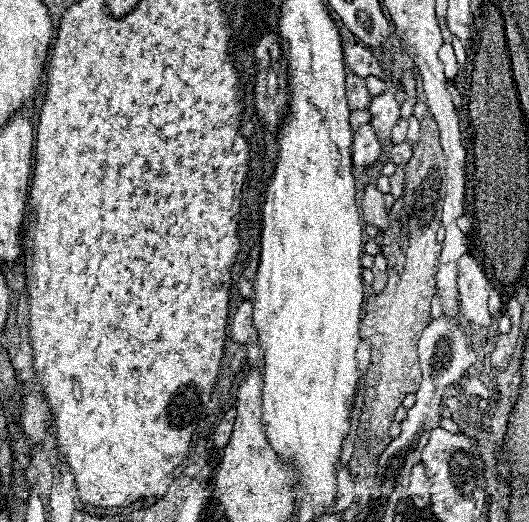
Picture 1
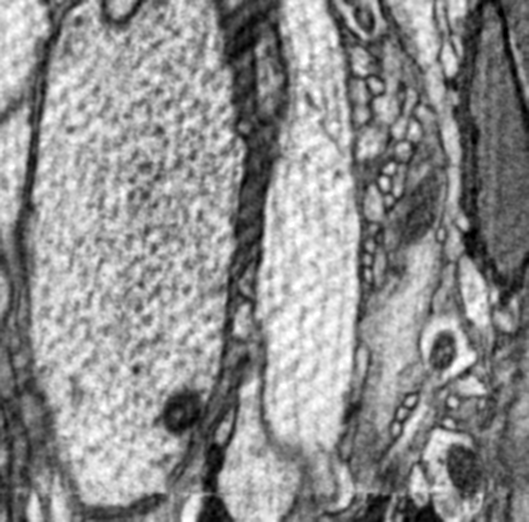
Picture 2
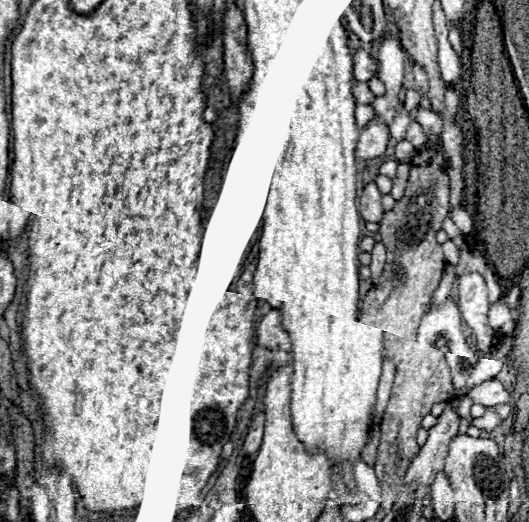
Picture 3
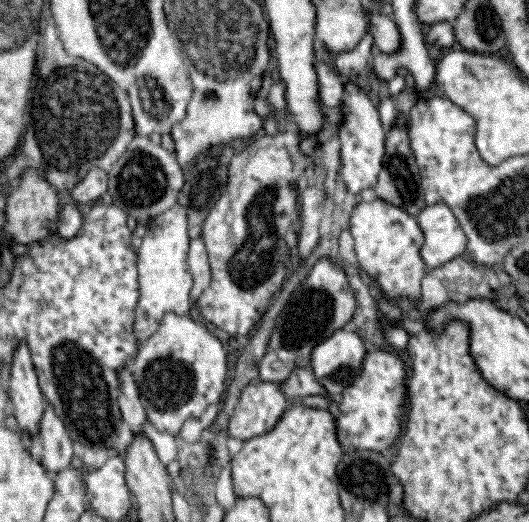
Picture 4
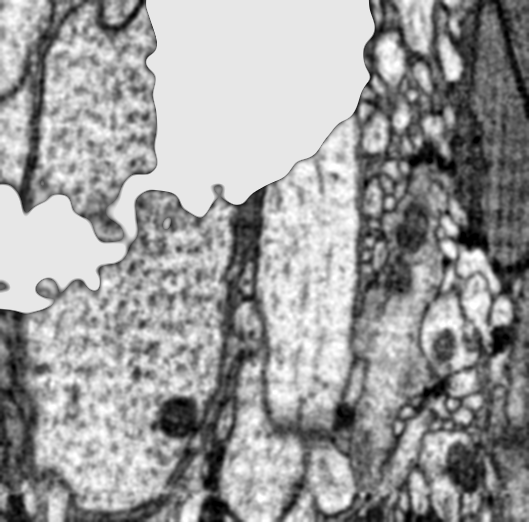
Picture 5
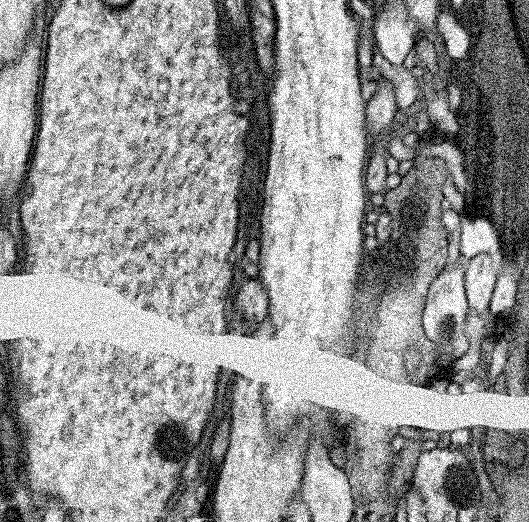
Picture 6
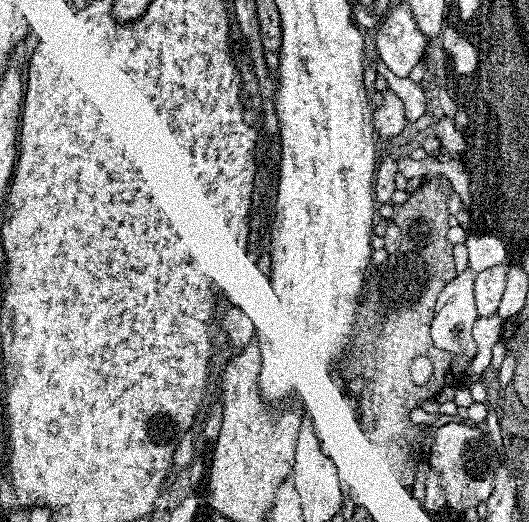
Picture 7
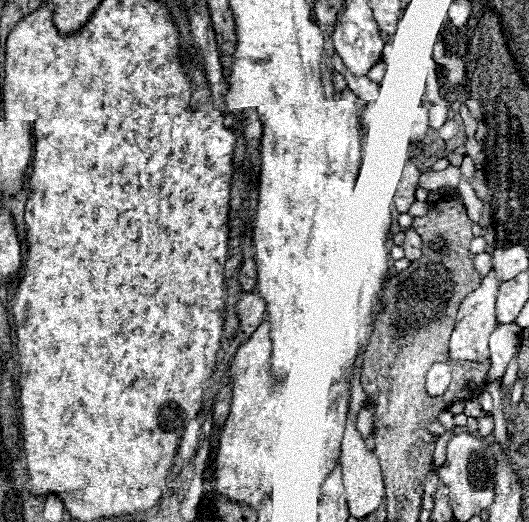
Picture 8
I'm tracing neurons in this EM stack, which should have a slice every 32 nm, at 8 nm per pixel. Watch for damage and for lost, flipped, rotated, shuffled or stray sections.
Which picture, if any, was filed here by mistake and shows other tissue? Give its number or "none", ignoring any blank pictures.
4

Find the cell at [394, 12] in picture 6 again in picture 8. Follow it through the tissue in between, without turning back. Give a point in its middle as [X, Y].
[357, 40]

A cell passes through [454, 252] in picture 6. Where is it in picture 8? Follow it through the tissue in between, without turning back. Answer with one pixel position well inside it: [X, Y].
[483, 262]

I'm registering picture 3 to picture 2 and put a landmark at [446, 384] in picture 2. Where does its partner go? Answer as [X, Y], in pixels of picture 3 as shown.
[470, 392]

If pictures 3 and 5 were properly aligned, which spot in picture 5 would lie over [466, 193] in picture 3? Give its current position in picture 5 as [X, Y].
[463, 191]

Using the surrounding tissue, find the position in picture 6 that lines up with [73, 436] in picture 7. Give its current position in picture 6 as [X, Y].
[85, 443]

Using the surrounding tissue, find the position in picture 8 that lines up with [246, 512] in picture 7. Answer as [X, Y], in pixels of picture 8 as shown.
[251, 498]

